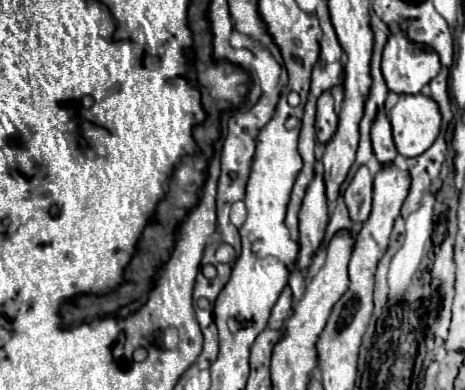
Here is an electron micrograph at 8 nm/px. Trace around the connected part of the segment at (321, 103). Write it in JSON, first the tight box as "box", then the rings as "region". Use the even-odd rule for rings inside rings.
{"box":[316,92,338,144],"region":[[[324,92],[318,98],[318,112],[316,112],[316,134],[322,144],[326,144],[332,134],[336,132],[338,116],[334,112],[334,96],[330,92]]]}

